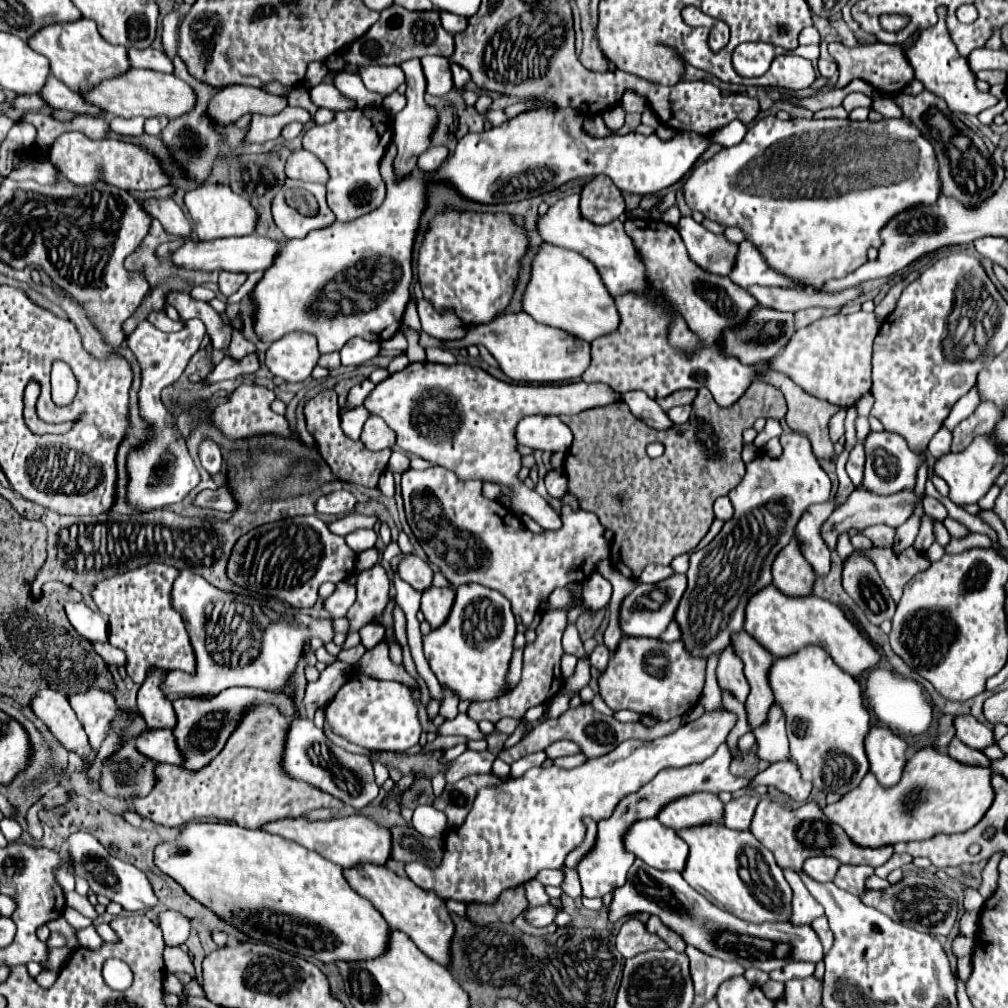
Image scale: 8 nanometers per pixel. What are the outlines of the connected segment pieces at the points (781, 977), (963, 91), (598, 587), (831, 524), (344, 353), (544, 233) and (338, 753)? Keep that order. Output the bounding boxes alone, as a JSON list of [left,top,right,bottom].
[[769,961,815,981],[903,7,999,115],[568,573,612,624],[823,489,919,551],[341,337,381,365],[537,195,647,295],[283,717,379,809]]

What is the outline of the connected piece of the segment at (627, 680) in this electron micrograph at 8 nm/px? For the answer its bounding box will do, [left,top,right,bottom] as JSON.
[599,637,705,721]

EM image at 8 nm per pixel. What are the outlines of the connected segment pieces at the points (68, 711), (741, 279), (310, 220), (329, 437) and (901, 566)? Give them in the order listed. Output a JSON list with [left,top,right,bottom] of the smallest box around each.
[[31,689,95,763],[729,243,807,289],[271,179,335,239],[305,389,393,487],[869,547,931,603]]

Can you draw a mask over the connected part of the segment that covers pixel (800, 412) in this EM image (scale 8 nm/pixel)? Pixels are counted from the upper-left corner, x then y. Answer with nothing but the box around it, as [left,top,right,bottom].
[759,371,849,459]

